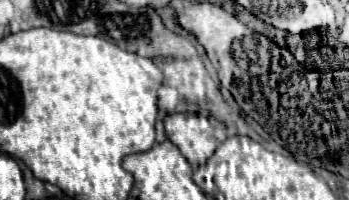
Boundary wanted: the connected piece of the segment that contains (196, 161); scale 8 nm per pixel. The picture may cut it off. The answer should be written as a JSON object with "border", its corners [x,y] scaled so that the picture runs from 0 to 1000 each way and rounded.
{"border":[[[510,565],[481,575],[470,595],[470,625],[481,695],[516,745],[516,765],[539,795],[550,835],[585,825],[625,735],[625,705],[613,695],[613,645],[590,585]]]}

